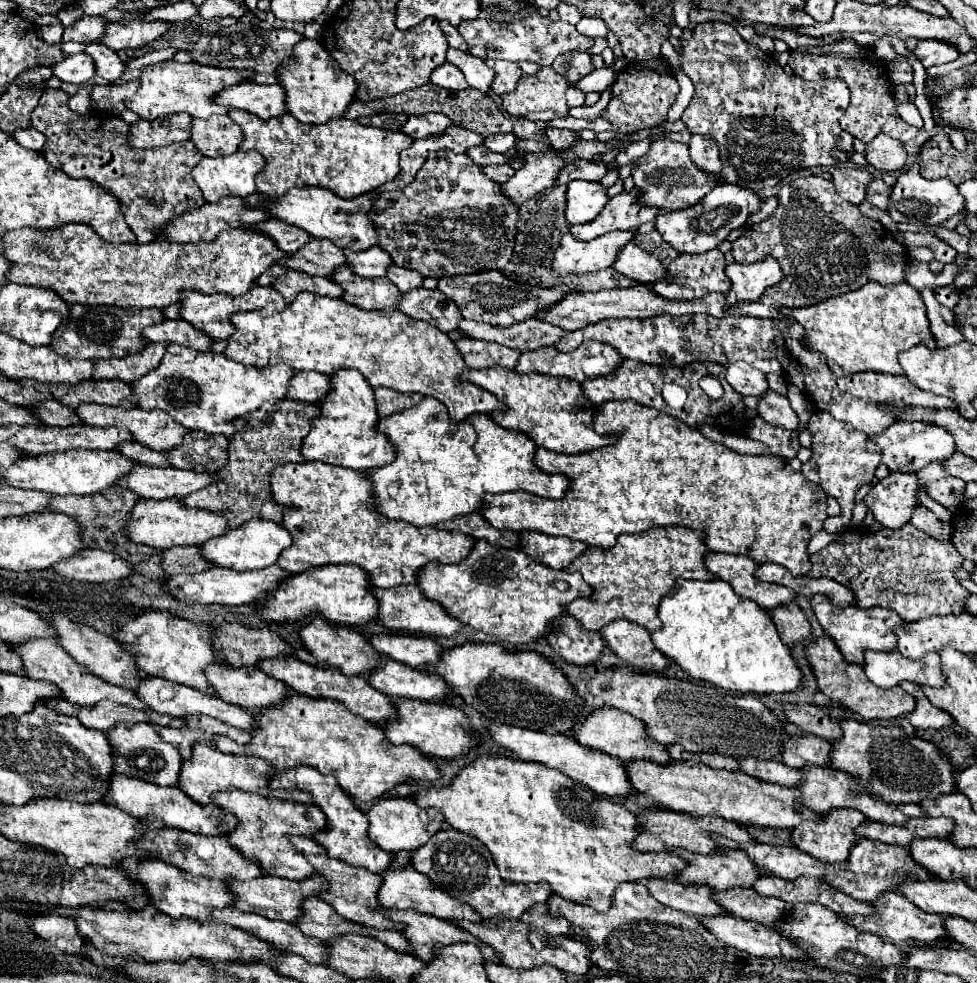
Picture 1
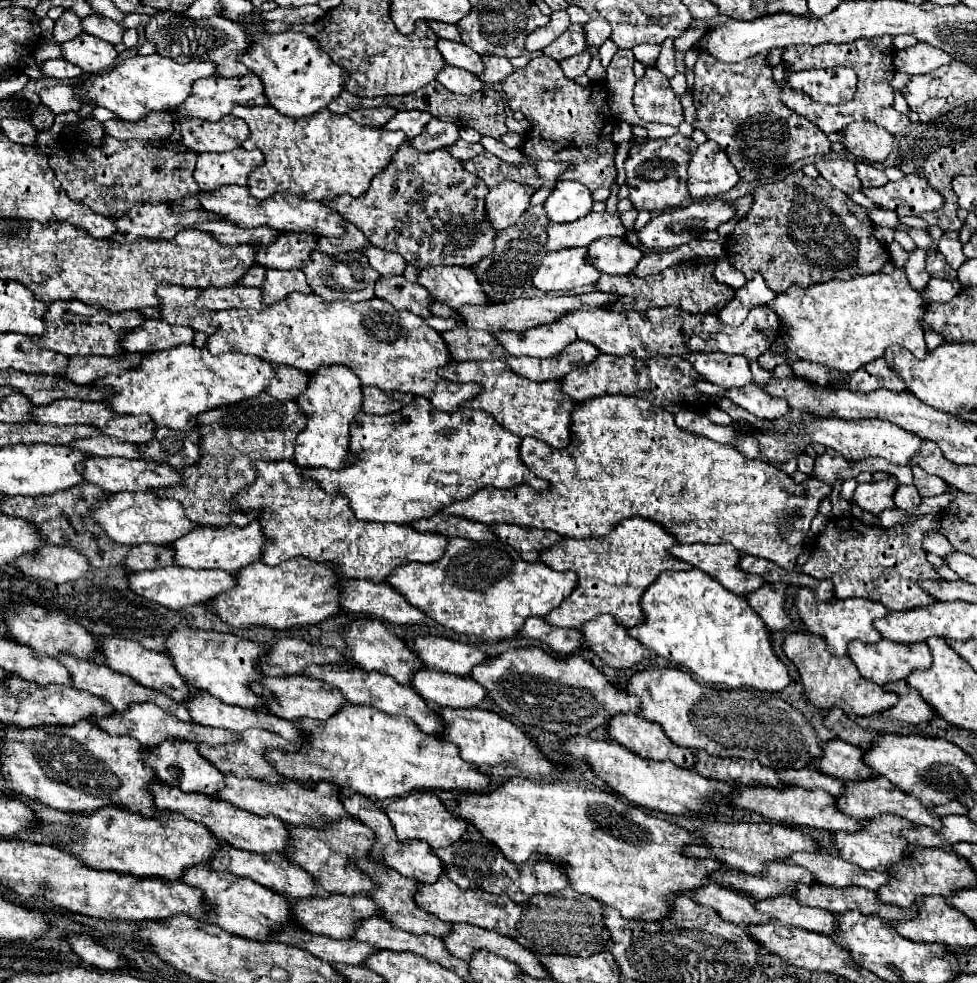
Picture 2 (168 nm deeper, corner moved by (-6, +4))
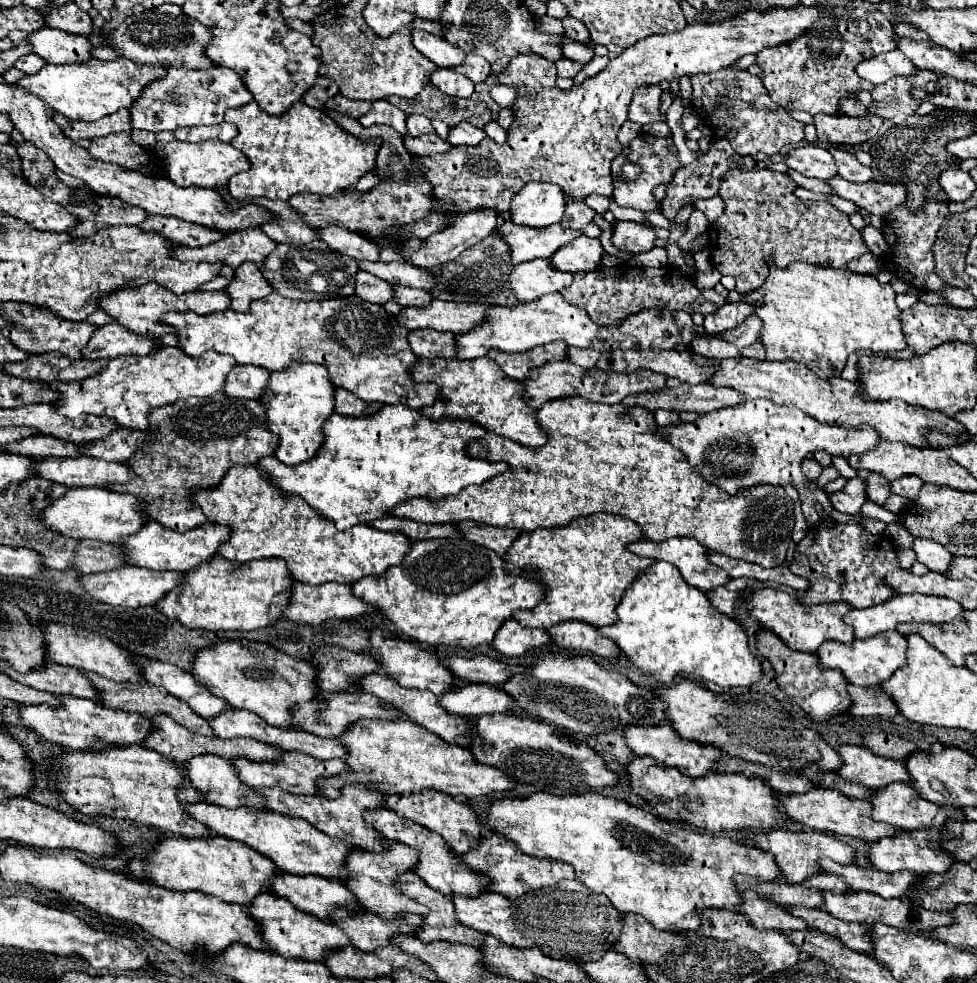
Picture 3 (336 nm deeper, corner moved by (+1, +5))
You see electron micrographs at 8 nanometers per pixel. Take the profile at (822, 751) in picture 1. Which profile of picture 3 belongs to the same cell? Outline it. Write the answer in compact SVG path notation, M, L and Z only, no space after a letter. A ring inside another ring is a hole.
M842 746L840 756L844 764L838 774L846 780L864 784L866 788L876 790L892 782L910 782L910 774L904 762L878 756L864 746Z

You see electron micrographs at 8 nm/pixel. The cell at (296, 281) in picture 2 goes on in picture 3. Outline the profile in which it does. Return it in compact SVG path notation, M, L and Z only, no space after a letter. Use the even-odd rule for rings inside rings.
M244 262L236 268L234 280L224 288L224 292L230 296L230 310L246 312L252 300L268 296L270 284L262 278L260 268L254 262Z

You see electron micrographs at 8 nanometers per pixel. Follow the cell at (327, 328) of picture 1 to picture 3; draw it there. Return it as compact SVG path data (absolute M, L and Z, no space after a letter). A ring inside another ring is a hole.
M270 294L252 302L248 312L214 312L214 314L190 314L190 312L166 312L160 318L162 324L174 328L178 336L178 348L192 358L198 358L206 350L228 354L236 364L252 364L266 370L282 370L292 362L312 362L326 366L330 382L340 386L366 402L404 404L414 410L428 406L438 394L438 386L426 386L410 382L406 370L418 360L408 342L408 330L394 322L382 306L362 302L358 298L332 298L320 302L294 302L278 294Z

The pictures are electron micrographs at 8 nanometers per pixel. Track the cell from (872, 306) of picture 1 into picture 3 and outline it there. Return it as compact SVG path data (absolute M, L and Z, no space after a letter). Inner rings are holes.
M774 260L768 262L768 276L760 290L746 295L748 303L762 304L756 308L756 316L762 320L760 342L766 350L766 360L796 360L804 362L820 378L836 378L846 366L846 358L852 352L884 352L884 350L904 350L906 340L900 326L900 310L896 308L896 292L890 284L882 286L870 274L856 274L840 268L822 268L806 262L792 262L786 268L778 268Z

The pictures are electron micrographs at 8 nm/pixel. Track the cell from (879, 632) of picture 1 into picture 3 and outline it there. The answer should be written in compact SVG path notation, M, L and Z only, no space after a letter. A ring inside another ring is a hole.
M762 588L750 594L746 600L750 616L760 622L762 628L774 632L788 648L798 650L798 652L812 652L818 650L818 646L826 640L838 640L838 642L852 642L854 640L854 630L842 622L844 614L850 610L846 602L832 602L832 604L816 604L816 606L804 606L796 598L788 596L786 592L772 590L772 588Z

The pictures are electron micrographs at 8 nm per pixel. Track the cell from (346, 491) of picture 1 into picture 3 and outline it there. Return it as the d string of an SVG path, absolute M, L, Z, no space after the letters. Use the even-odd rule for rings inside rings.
M232 466L216 488L196 490L190 498L210 522L230 528L230 538L218 548L218 556L230 562L282 558L288 564L290 576L302 584L350 584L370 574L384 574L388 566L402 562L402 554L410 550L410 540L404 534L372 530L366 524L344 532L336 530L332 522L322 520L300 498L282 496L268 478L256 472L256 466Z

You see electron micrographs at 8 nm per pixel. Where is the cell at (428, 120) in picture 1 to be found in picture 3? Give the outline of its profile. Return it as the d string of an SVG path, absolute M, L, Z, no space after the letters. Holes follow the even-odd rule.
M378 100L370 106L370 110L358 118L362 126L372 126L372 124L386 124L392 126L396 132L406 134L406 114L392 106L386 100Z

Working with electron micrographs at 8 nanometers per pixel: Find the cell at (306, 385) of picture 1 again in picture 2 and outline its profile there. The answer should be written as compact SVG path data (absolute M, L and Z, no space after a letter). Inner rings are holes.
M281 365L275 369L277 369L277 379L273 379L273 383L267 387L269 395L281 401L293 401L309 387L307 371L299 371L295 367L281 367Z

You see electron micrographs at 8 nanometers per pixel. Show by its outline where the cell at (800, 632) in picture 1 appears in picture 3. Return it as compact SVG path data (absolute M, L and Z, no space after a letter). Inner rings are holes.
M718 586L710 592L706 592L706 596L708 596L710 604L726 616L732 616L732 612L736 610L736 592L728 592L726 586Z

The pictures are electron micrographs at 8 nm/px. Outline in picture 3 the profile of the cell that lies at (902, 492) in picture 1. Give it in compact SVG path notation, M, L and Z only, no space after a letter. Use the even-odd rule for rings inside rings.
M862 478L848 480L842 490L830 494L832 508L842 514L858 514L862 504L866 502L866 494L862 494L862 486L864 486Z

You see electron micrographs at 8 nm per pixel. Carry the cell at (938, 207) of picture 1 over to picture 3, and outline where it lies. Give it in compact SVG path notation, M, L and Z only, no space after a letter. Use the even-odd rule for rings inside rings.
M834 176L828 180L828 186L836 192L836 196L846 198L858 208L876 216L886 216L894 206L906 202L906 188L902 184L882 184L874 180L854 184L846 182L840 176Z

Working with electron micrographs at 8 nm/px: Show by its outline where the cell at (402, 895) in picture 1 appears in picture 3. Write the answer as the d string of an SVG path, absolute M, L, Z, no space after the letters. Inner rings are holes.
M564 880L556 886L546 886L522 894L518 900L508 900L502 894L488 892L478 898L452 896L458 910L458 920L464 926L492 934L518 948L538 948L542 954L572 962L590 962L602 958L618 942L624 916L604 894L594 894L578 880Z

